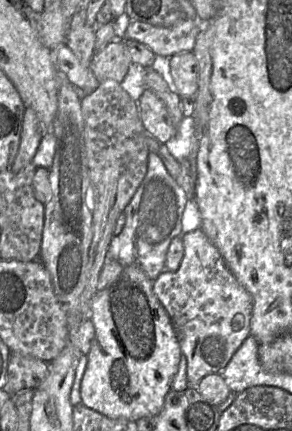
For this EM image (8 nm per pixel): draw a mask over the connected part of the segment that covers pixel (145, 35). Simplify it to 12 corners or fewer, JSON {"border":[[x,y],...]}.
{"border":[[126,17],[124,38],[172,57],[192,52],[198,19],[160,27]]}

